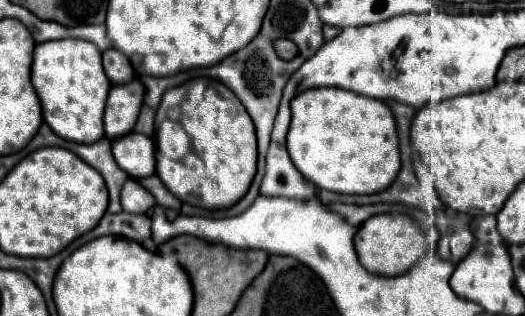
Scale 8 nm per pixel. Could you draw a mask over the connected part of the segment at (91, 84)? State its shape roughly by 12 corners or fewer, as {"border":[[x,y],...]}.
{"border":[[81,39],[39,43],[31,81],[45,123],[103,139],[111,83]]}

